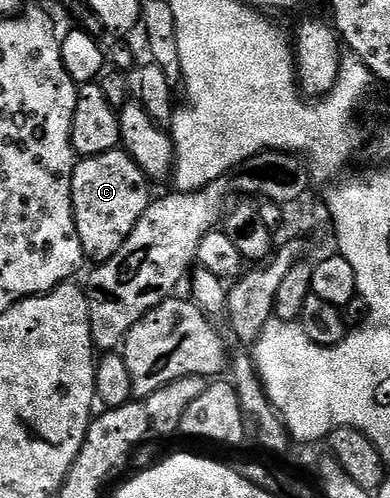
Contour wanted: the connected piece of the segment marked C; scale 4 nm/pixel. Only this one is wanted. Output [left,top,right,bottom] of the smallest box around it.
[72,148,149,262]

